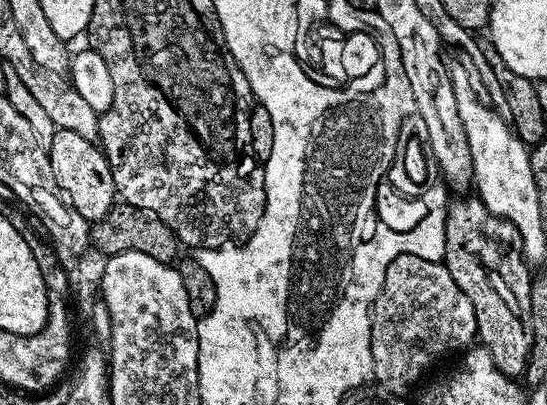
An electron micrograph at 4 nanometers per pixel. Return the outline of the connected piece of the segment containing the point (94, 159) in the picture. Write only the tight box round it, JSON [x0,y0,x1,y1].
[47,129,117,222]

